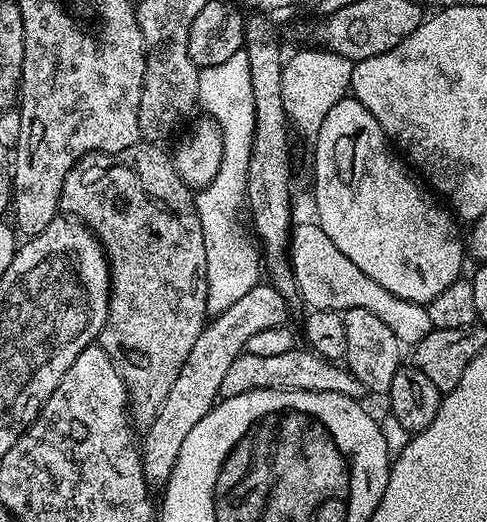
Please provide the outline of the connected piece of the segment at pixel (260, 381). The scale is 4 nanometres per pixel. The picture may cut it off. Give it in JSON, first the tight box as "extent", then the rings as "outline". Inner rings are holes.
{"extent":[219,349,366,401],"outline":[[[293,349],[271,357],[254,357],[247,353],[239,355],[230,365],[222,381],[219,394],[225,399],[238,397],[238,393],[250,393],[254,389],[282,389],[283,391],[317,391],[318,393],[342,393],[346,397],[360,401],[366,392],[362,381],[354,377],[347,366],[331,359],[323,359],[310,349]]]}

